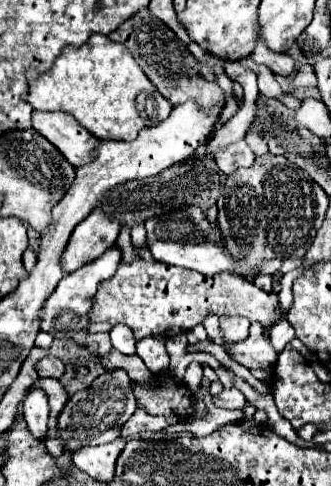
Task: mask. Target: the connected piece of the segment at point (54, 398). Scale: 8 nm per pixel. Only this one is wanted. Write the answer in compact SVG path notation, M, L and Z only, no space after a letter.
M40 378L38 386L46 392L48 402L50 402L50 420L48 420L48 434L46 436L56 438L58 436L58 412L62 412L62 408L66 406L68 392L54 378Z

